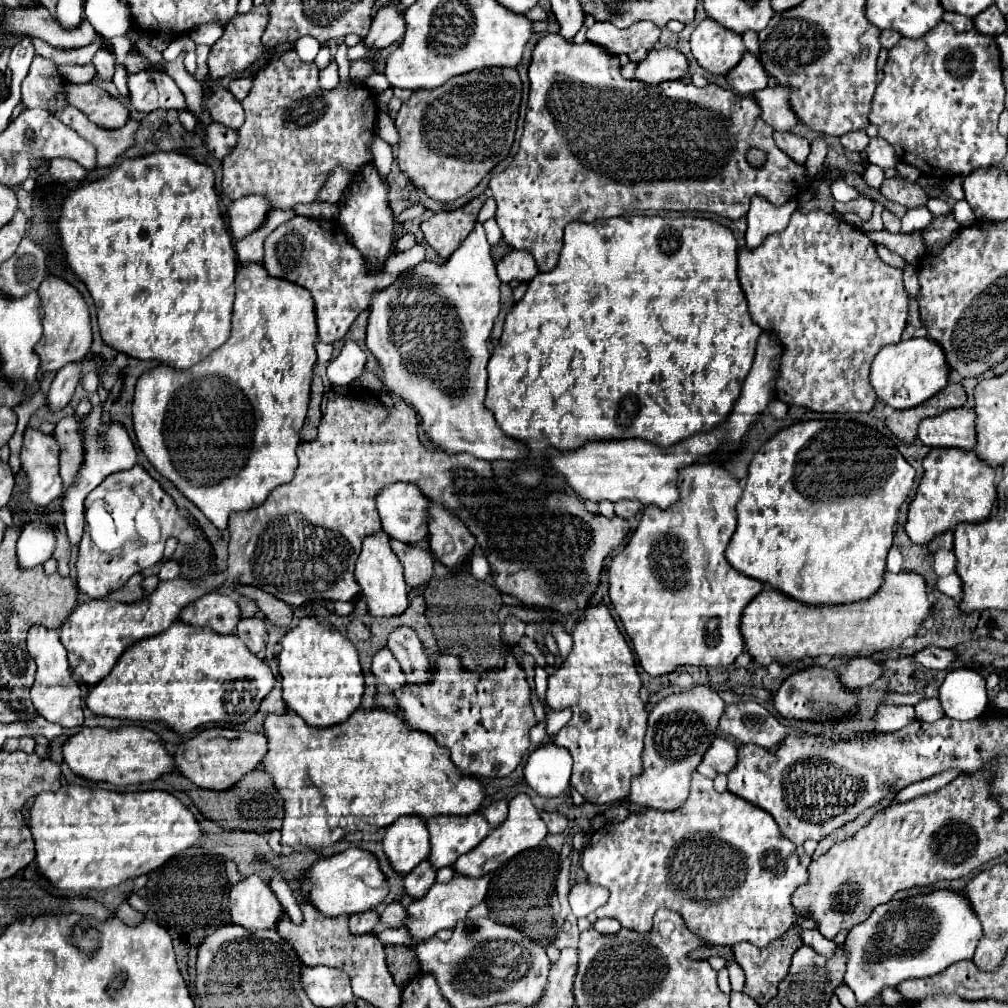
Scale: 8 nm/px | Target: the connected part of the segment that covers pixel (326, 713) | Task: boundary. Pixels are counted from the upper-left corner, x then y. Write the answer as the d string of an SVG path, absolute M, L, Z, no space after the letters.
M301 618L299 624L287 632L281 640L281 654L279 654L279 670L283 678L283 700L289 710L299 714L309 726L327 728L345 722L361 704L365 692L365 680L359 666L359 656L355 646L335 628L319 622L317 618Z

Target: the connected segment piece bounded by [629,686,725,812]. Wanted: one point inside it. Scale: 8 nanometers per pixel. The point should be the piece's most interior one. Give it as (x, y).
(682, 726)

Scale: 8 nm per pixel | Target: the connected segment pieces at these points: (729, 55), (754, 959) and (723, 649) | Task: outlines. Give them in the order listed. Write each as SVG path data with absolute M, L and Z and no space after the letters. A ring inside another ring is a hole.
M705 18L691 34L691 54L701 68L715 76L725 76L745 54L743 38Z
M785 932L779 938L775 938L769 946L759 948L749 942L741 942L733 946L735 952L735 962L745 970L745 994L749 994L757 1004L767 1004L771 998L777 994L777 986L783 980L783 974L787 974L789 964L791 964L791 954L803 944L801 936L797 932Z
M693 464L679 474L681 500L667 510L647 506L641 522L627 546L613 556L609 576L609 598L623 622L627 636L633 642L637 660L649 676L663 676L675 672L679 666L729 666L745 650L739 632L743 608L761 592L763 584L755 578L743 576L725 560L725 549L737 528L735 506L741 498L741 486L735 476L717 464ZM679 542L683 546L679 562Z

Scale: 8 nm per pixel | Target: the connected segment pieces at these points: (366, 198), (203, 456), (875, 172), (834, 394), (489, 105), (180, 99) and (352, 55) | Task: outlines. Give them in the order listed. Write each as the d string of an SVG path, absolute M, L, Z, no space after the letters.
M367 164L359 174L357 182L351 184L349 194L341 202L341 214L339 214L339 224L343 226L345 234L349 236L351 244L363 254L363 258L371 266L383 266L387 256L393 252L393 212L387 202L387 192L389 186L383 178L379 178L375 166Z
M242 266L235 276L235 304L233 304L233 318L231 318L231 336L229 340L213 350L203 362L191 366L189 370L171 370L169 366L157 366L155 370L143 374L135 388L135 400L133 400L133 422L135 422L135 436L139 440L141 450L149 458L149 462L155 466L155 470L171 480L175 488L189 498L219 530L225 530L229 524L229 514L235 510L251 510L257 508L273 488L291 482L297 468L297 456L295 448L301 442L299 430L307 416L307 404L309 404L309 386L313 376L313 366L317 360L315 354L315 306L311 306L311 294L303 290L301 286L295 286L291 282L285 282L281 278L271 278L263 266Z
M869 164L869 166L865 168L863 180L865 180L867 186L879 190L879 186L881 186L881 182L883 182L883 170L881 170L879 166L875 166L875 164Z
M795 210L787 230L783 230L779 234L771 234L771 238L765 238L765 242L755 250L743 248L739 252L737 274L739 274L741 288L745 292L745 298L749 302L751 318L763 330L775 332L775 336L781 340L781 344L785 348L785 352L781 356L781 372L779 372L779 378L777 378L777 398L783 400L789 406L805 406L805 408L811 408L815 412L869 412L873 408L875 400L877 400L875 392L871 390L871 384L869 384L869 366L871 366L875 354L883 346L897 344L901 340L901 334L907 326L907 302L909 302L909 298L907 298L907 292L903 288L903 270L887 266L877 256L873 240L865 232L847 224L845 220L841 220L833 214L825 214L823 210L811 210L807 214Z
M483 68L455 76L435 90L415 90L397 112L399 130L397 164L411 184L435 202L453 202L473 190L503 158L507 158L519 118L521 80L515 68Z
M159 70L139 72L127 78L131 102L141 112L153 112L157 108L187 110L187 102L175 80Z
M357 44L357 46L349 48L349 52L347 52L349 60L361 60L361 58L365 58L365 56L369 56L369 54L381 54L381 50L367 50L367 46Z

